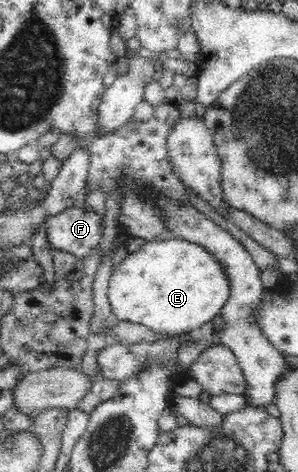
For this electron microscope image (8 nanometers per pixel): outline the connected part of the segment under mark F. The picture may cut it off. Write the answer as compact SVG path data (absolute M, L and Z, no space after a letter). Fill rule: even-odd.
M76 206L46 219L47 238L51 249L72 253L85 259L98 248L102 239L102 218L91 206Z

